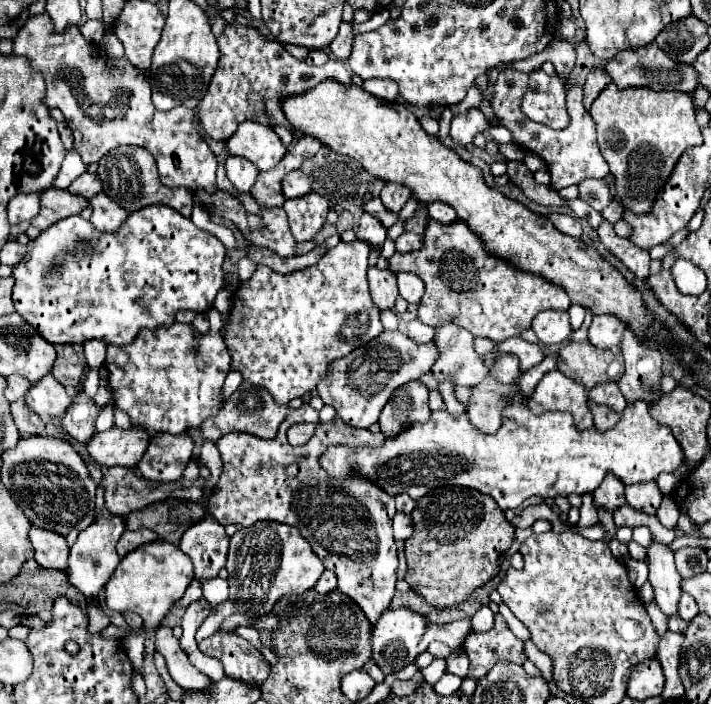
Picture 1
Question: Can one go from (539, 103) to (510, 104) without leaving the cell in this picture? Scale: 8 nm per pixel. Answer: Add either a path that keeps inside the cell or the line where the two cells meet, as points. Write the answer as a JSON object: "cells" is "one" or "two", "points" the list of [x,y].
{"cells":"two","points":[[528,76],[529,82],[527,84],[526,91],[523,91],[520,108],[522,109],[522,112],[528,118],[530,118],[530,120],[553,128]]}

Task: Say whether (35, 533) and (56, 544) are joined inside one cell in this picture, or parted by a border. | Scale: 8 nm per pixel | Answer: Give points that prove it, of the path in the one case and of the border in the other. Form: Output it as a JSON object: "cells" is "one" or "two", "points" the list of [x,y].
{"cells":"one","points":[[46,536]]}

